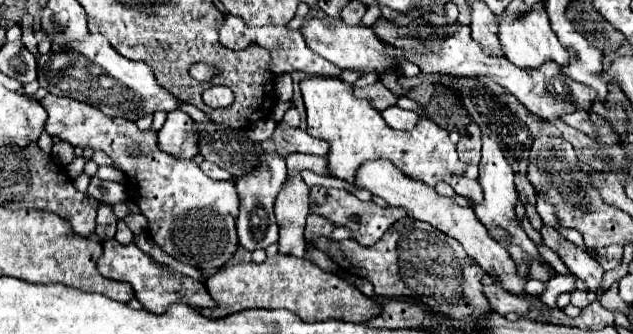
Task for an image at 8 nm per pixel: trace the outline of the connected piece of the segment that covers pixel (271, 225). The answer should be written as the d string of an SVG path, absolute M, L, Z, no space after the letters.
M255 145L255 151L261 157L261 167L255 169L253 173L235 179L237 183L237 193L241 197L241 207L239 207L239 217L237 217L237 233L239 233L239 245L245 251L257 251L257 249L267 249L269 245L277 243L279 239L279 229L273 213L275 197L281 191L287 169L285 169L285 159L279 155L271 155L261 149L261 145Z

